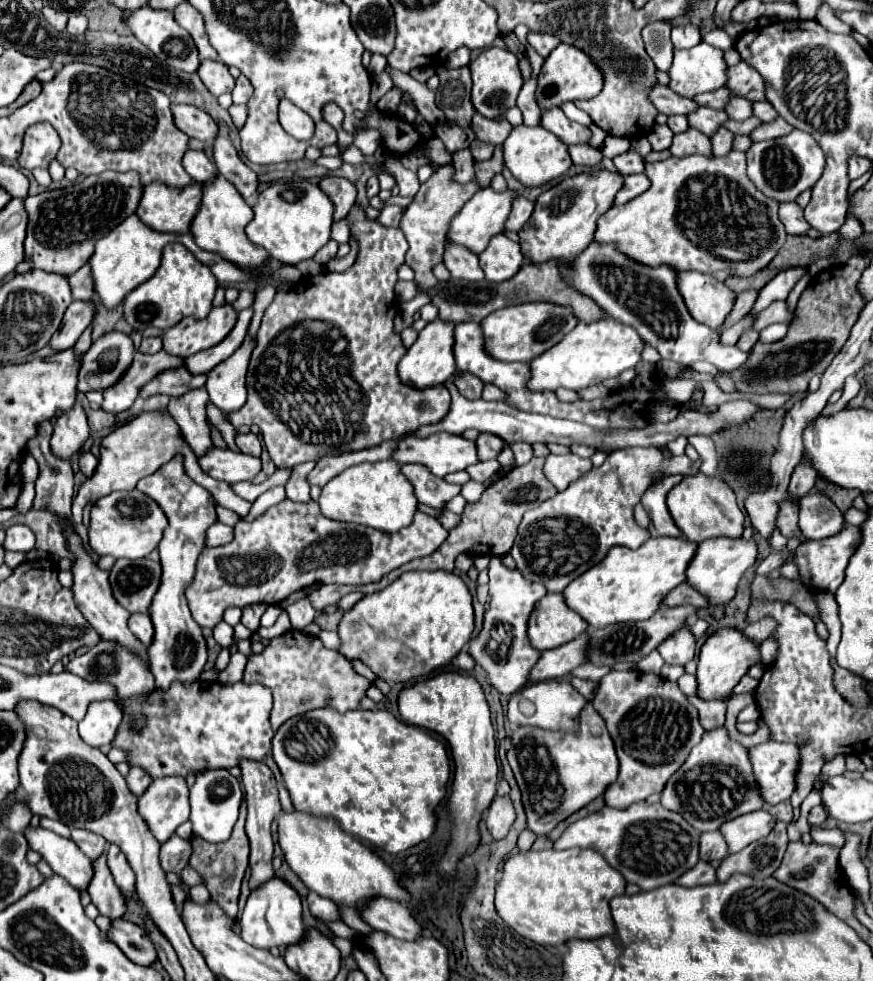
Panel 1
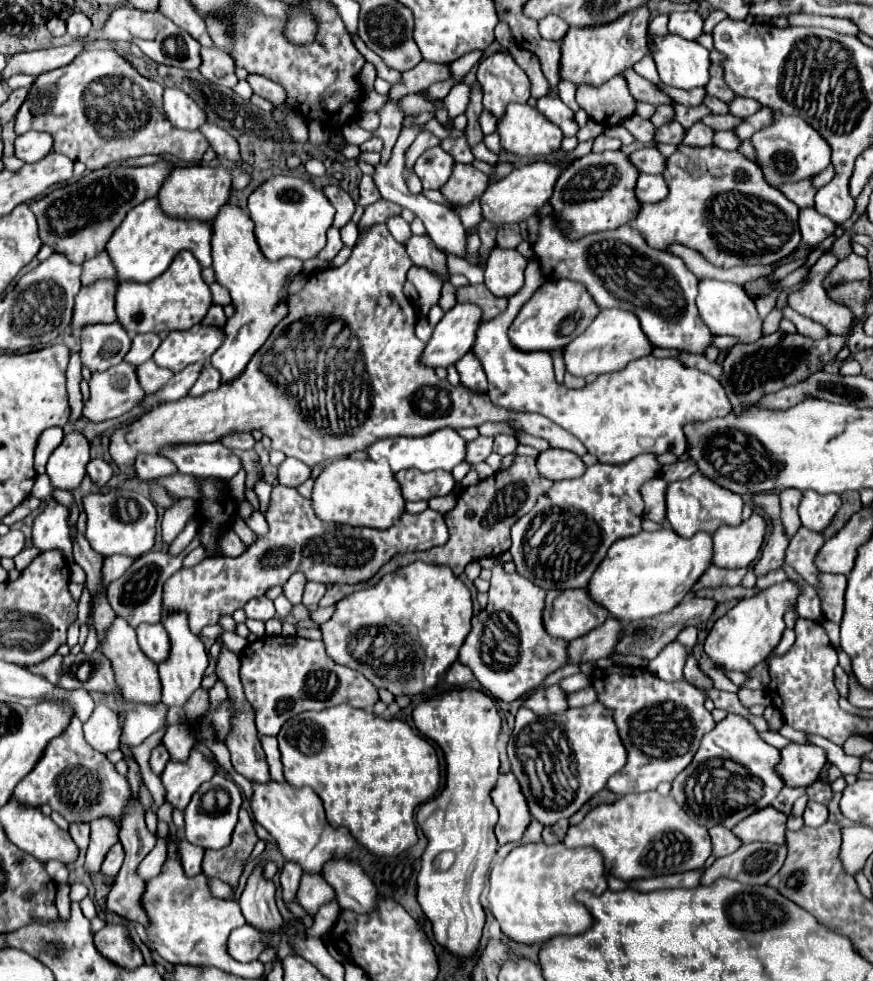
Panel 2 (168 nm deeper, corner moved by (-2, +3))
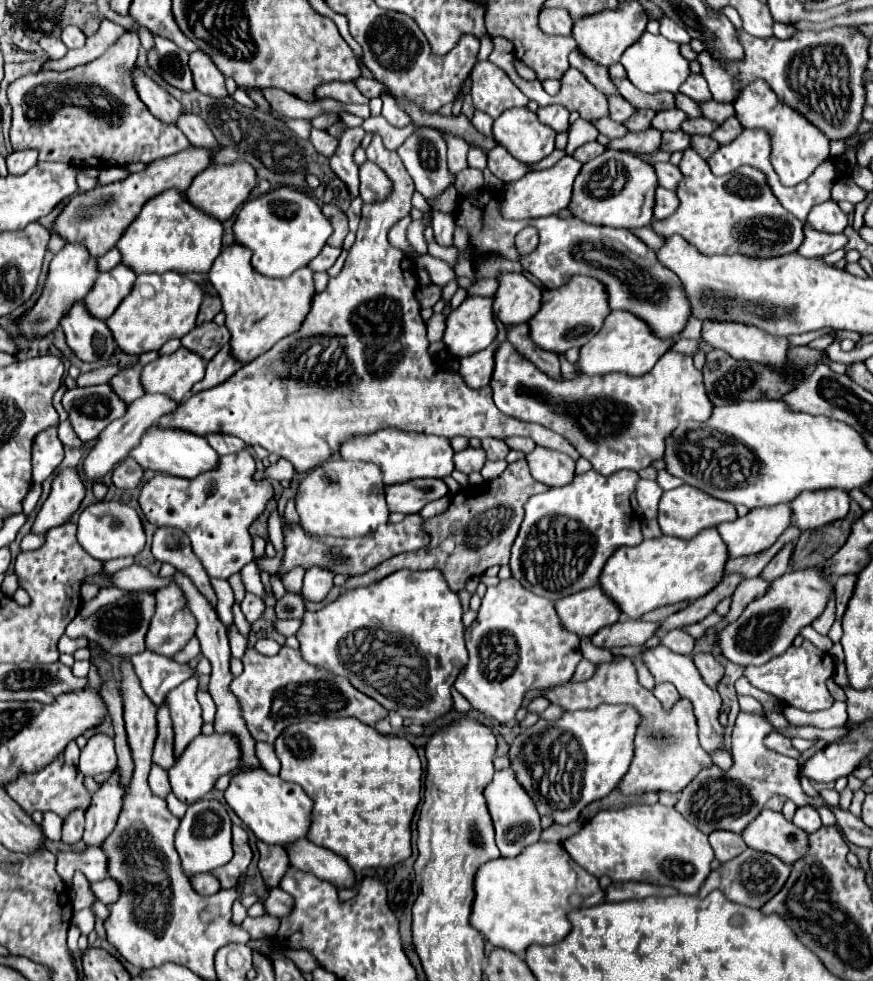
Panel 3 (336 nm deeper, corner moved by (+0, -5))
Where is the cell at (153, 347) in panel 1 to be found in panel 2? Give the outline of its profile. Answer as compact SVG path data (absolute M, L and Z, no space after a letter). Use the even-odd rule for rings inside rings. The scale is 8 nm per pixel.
M137 334L133 338L131 350L125 354L123 360L127 364L131 364L131 366L139 366L139 364L147 362L155 354L159 344L161 344L161 338L157 334Z

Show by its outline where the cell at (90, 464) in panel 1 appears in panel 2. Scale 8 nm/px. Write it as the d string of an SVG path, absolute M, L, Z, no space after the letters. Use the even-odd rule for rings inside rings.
M95 458L95 460L91 460L91 462L87 464L87 474L89 474L89 478L93 480L93 484L97 484L99 488L103 488L103 486L107 486L107 482L111 480L113 468L111 468L109 462L105 462L105 460L101 460L101 458Z

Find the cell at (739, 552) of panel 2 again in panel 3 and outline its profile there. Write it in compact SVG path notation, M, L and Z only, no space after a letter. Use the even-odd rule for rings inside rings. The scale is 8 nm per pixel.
M787 504L769 508L753 508L747 516L717 526L729 558L751 556L767 550L781 532L791 524L791 510Z

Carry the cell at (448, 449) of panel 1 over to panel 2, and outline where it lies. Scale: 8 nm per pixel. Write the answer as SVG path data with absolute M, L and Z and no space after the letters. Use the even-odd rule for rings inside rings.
M443 428L439 432L433 432L423 438L391 438L391 440L377 440L371 444L371 448L365 450L371 460L387 458L393 472L417 468L421 472L433 472L433 470L453 470L459 462L465 458L465 440L451 428Z

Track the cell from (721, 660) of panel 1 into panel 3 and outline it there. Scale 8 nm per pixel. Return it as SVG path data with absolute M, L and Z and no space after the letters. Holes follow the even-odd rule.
M807 568L797 572L787 572L771 582L765 596L749 602L741 616L717 632L717 646L725 660L739 666L759 666L771 658L783 654L799 630L811 624L825 608L829 596L833 594L833 582L827 574Z

